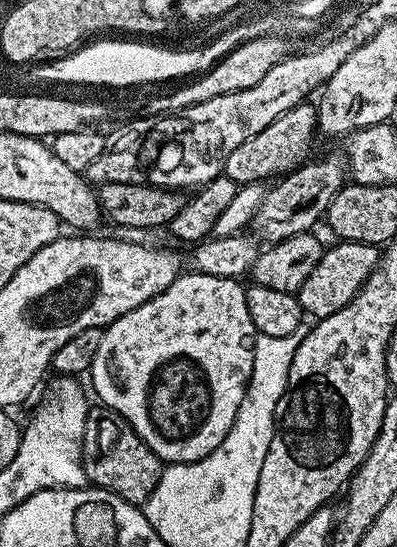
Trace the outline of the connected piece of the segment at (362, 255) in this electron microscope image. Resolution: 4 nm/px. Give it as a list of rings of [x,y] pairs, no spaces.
[[[345,240],[334,245],[338,246],[332,247],[331,250],[330,247],[323,249],[320,264],[312,268],[308,280],[300,284],[297,292],[303,315],[310,317],[311,314],[311,319],[314,320],[332,316],[332,312],[340,312],[340,308],[344,308],[344,304],[348,304],[348,300],[352,300],[356,292],[360,292],[370,273],[378,267],[380,250],[377,245]]]

